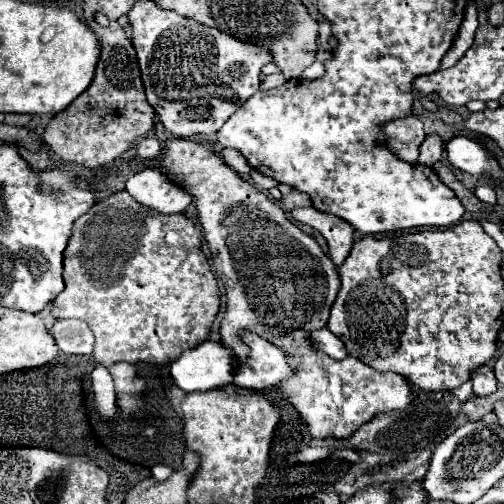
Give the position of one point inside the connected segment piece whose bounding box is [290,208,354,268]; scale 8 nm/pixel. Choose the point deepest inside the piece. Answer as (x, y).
(340, 237)

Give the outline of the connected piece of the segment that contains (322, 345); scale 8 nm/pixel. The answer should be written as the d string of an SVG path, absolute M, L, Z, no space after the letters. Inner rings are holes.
M320 328L320 330L310 332L310 342L312 342L312 346L314 346L316 350L328 354L328 356L334 358L334 360L342 360L342 358L348 356L348 354L346 354L346 348L344 348L344 344L342 344L342 340L340 340L338 336L334 336L328 328Z

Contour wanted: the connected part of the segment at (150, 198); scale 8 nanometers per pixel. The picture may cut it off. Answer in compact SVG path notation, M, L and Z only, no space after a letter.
M142 168L140 172L132 174L126 180L126 192L140 204L162 214L184 212L192 202L192 196L158 168Z

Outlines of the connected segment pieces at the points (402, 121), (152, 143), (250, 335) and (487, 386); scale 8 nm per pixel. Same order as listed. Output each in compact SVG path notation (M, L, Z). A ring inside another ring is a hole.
M408 116L408 118L396 118L386 124L382 124L384 132L384 146L388 150L404 160L404 162L416 162L418 160L418 148L424 142L424 126L418 118Z
M146 138L138 144L138 156L140 158L158 158L158 154L162 152L162 144L158 138Z
M248 330L240 332L240 338L250 348L250 352L244 362L236 364L236 372L234 372L236 386L252 388L252 390L272 388L278 382L292 376L292 372L296 372L290 366L288 358L284 358L284 350L276 348L268 340Z
M488 364L476 368L470 376L472 384L474 384L474 394L476 396L488 396L492 392L496 392L496 378L492 376L492 368Z

